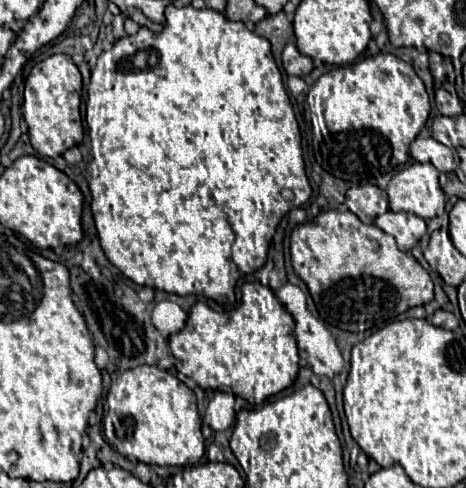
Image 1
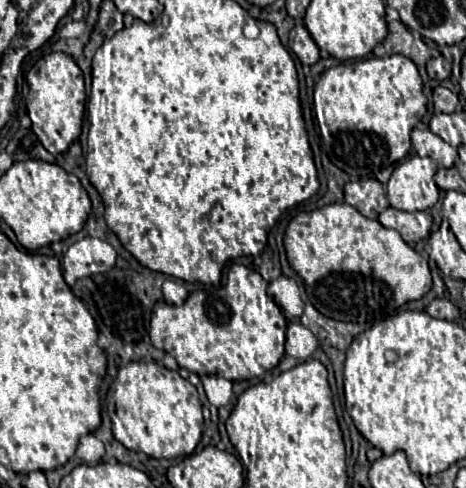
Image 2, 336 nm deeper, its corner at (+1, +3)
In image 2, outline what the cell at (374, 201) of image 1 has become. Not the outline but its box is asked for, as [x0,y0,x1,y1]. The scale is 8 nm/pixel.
[344,180,388,218]

